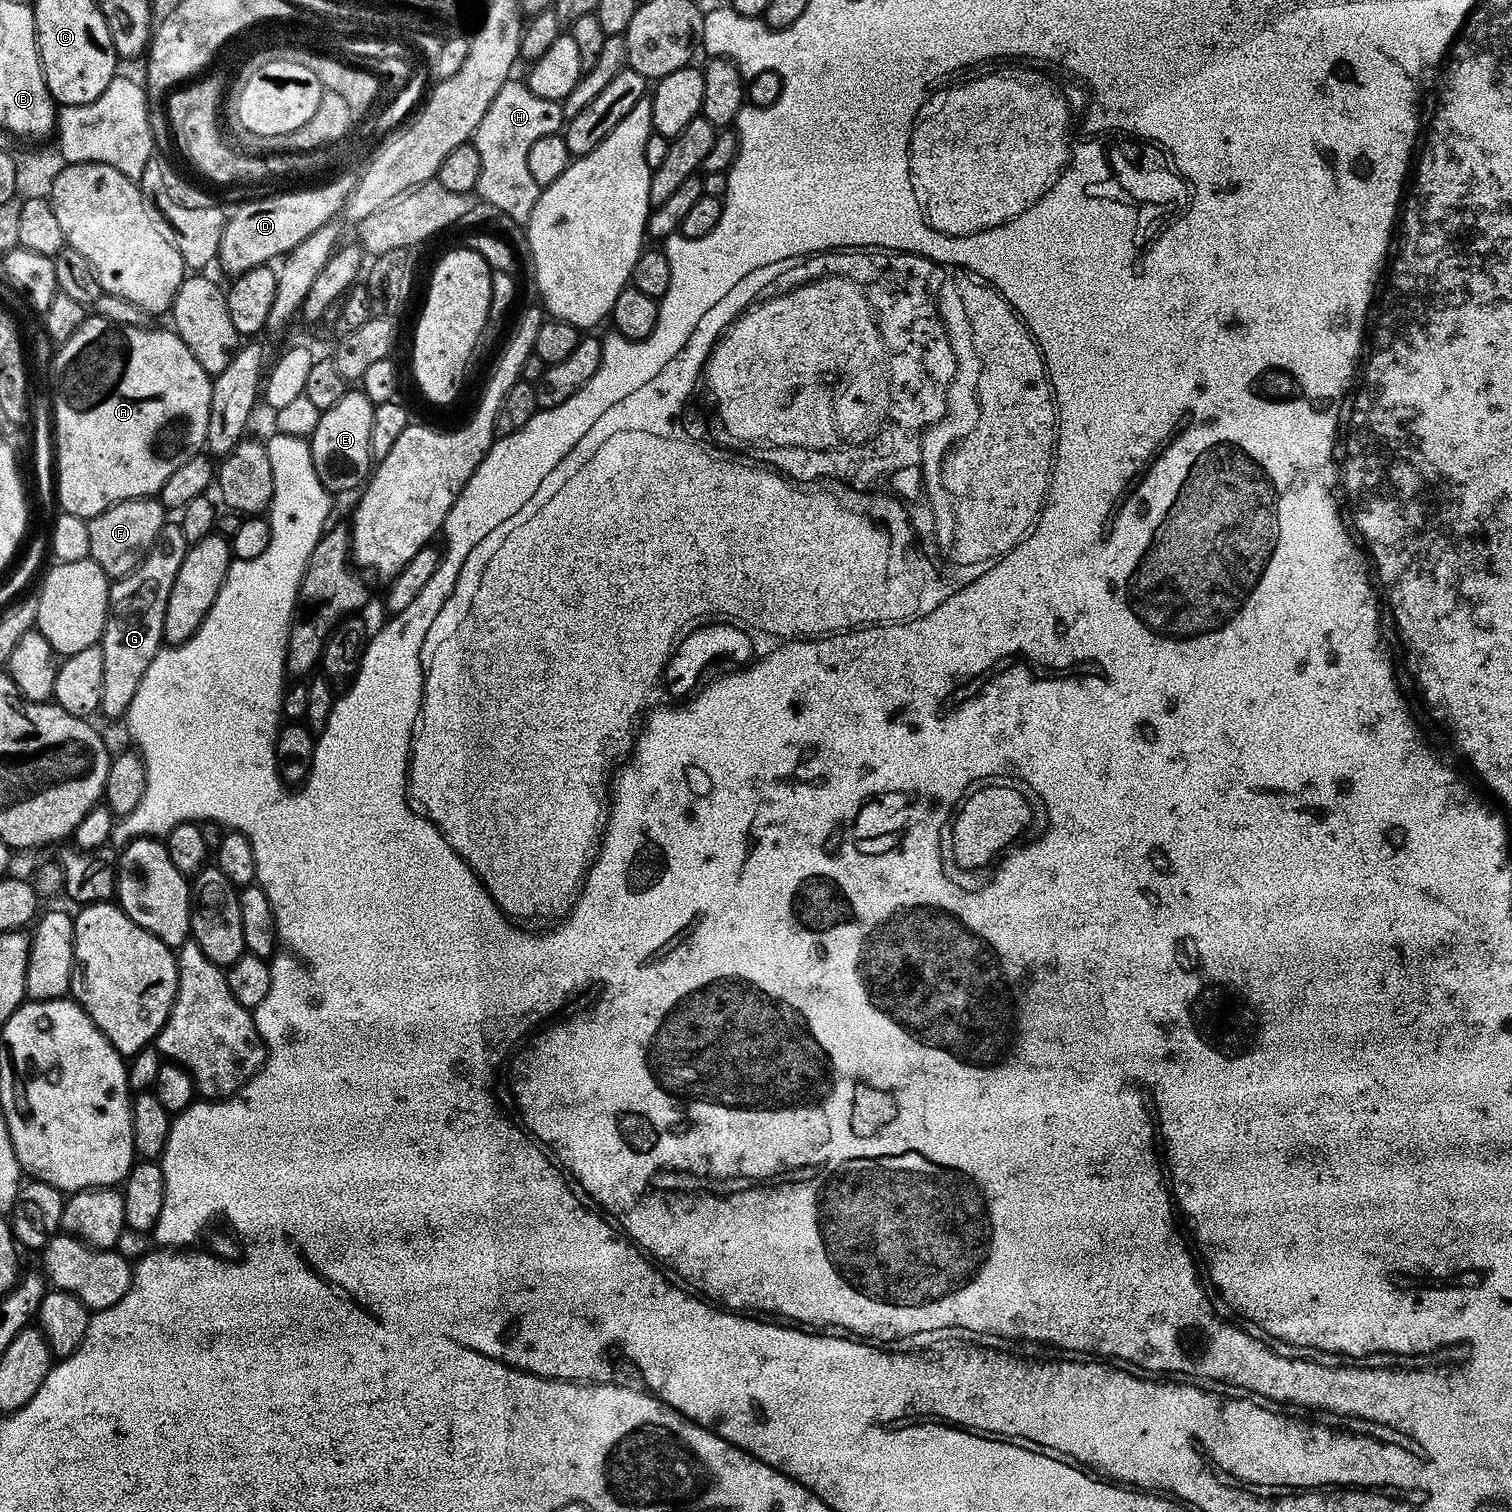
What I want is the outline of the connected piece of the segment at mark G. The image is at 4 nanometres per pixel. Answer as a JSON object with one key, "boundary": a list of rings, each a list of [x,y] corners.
{"boundary":[[[165,522],[162,530],[158,530],[158,538],[154,538],[154,546],[145,560],[130,575],[109,587],[108,617],[99,642],[104,659],[101,713],[120,717],[127,713],[134,690],[138,690],[138,682],[142,682],[142,674],[146,674],[146,666],[150,666],[150,662],[154,662],[154,654],[160,652],[164,644],[166,598],[170,598],[170,586],[174,586],[174,578],[189,547],[179,523]]]}

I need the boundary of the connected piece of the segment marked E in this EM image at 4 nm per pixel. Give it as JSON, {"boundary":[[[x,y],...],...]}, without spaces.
{"boundary":[[[348,390],[345,391],[342,398],[338,398],[338,402],[334,402],[334,406],[330,406],[330,410],[320,413],[317,428],[310,435],[310,447],[312,450],[314,470],[318,474],[322,486],[330,494],[348,492],[351,488],[356,487],[356,489],[359,489],[370,475],[370,469],[374,464],[372,455],[370,454],[370,426],[372,425],[373,407],[363,392],[359,390],[353,390],[353,392],[352,390]]]}

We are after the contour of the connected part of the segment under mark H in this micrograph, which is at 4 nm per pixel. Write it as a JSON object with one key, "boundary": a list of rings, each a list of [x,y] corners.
{"boundary":[[[508,79],[502,90],[494,94],[494,102],[490,102],[486,114],[482,114],[482,122],[476,127],[474,143],[482,170],[478,174],[475,195],[502,215],[509,216],[514,223],[523,225],[530,218],[542,191],[542,185],[534,182],[526,163],[530,146],[534,146],[538,138],[557,135],[563,129],[566,117],[561,101],[538,98],[528,83],[516,79]]]}

